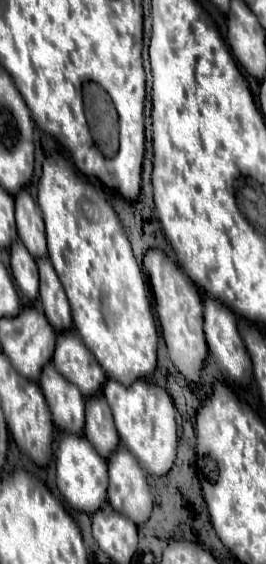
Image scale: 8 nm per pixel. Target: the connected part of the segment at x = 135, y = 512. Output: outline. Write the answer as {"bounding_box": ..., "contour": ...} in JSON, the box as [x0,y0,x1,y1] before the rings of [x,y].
{"bounding_box":[107,443,153,525],"contour":[[[123,443],[109,455],[107,499],[115,511],[127,515],[137,525],[145,523],[153,509],[153,495],[147,483],[147,473],[143,473],[139,461],[127,453]]]}

